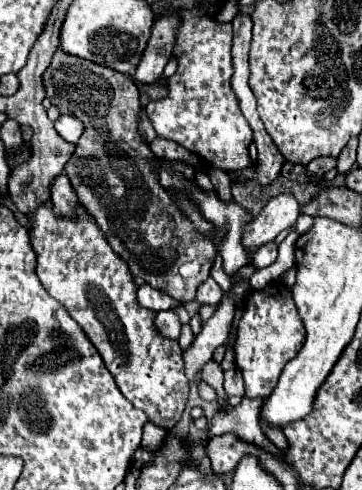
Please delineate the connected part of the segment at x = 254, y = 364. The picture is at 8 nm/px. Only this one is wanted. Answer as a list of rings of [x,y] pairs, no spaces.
[[[274,281],[262,291],[252,291],[246,297],[246,309],[238,323],[238,339],[234,345],[236,365],[244,377],[246,397],[248,399],[270,397],[284,365],[298,355],[302,343],[304,325],[298,317],[290,289],[282,281]]]

